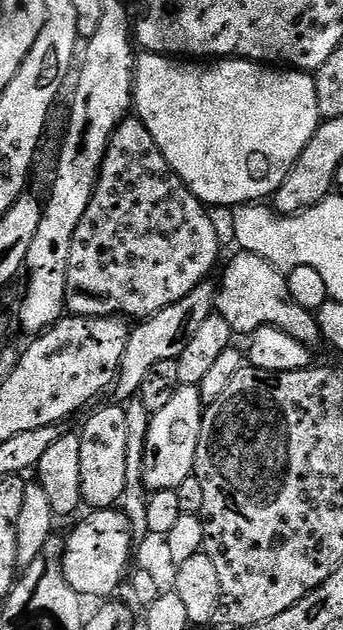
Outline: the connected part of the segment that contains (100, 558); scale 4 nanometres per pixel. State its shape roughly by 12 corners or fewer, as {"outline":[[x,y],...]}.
{"outline":[[94,509],[65,536],[68,585],[105,600],[135,550],[121,509]]}

